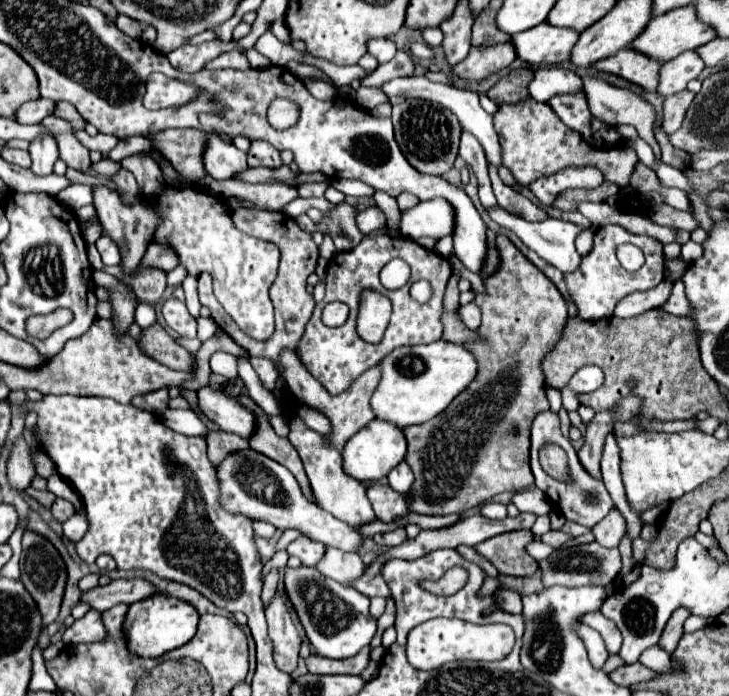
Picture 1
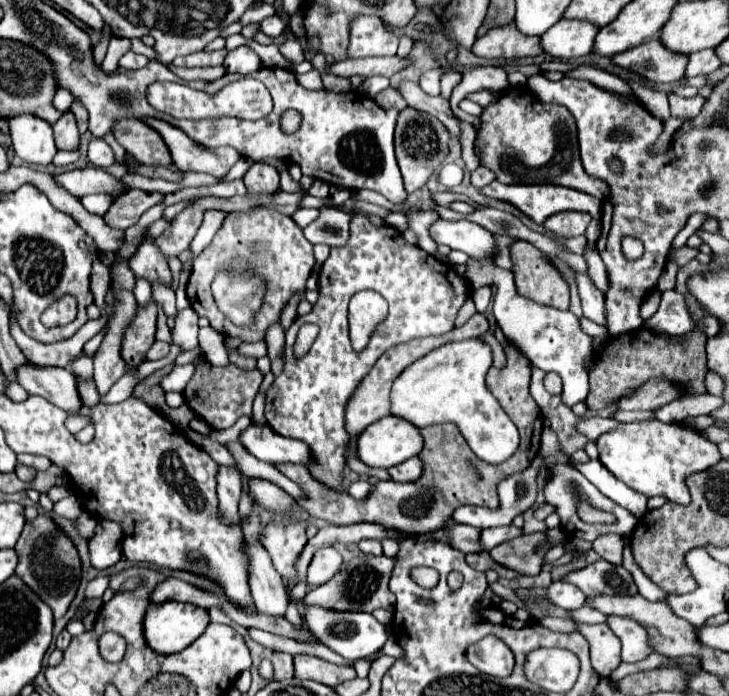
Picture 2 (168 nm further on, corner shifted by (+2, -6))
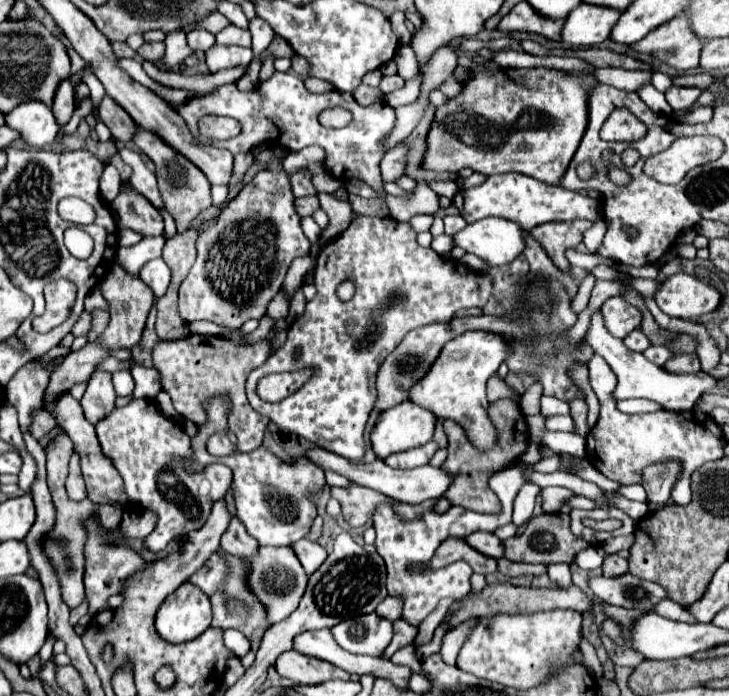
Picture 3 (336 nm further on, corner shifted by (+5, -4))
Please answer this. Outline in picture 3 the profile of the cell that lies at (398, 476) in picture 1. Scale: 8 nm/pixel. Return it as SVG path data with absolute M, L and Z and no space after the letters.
M429 441L427 445L421 445L421 447L415 447L415 449L409 449L409 451L403 451L403 453L397 453L397 455L389 455L385 459L385 463L389 467L395 467L395 469L411 469L411 467L421 467L421 465L427 465L431 455L437 451L437 445L433 441Z

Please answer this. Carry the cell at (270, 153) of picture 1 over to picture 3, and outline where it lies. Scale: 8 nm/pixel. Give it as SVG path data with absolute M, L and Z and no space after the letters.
M259 171L219 215L219 221L199 235L197 261L179 287L183 321L207 319L239 329L247 319L263 317L293 259L309 255L311 243L301 231L293 199L285 171Z

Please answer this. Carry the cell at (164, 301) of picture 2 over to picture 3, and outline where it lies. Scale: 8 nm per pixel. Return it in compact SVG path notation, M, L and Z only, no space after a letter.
M151 259L149 263L143 265L139 277L147 287L151 287L155 297L163 297L171 281L171 269L165 265L163 259Z

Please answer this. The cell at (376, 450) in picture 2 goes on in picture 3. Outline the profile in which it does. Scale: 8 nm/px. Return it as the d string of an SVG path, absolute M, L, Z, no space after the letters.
M403 401L397 407L383 411L371 431L371 445L379 459L409 451L431 441L435 417L427 409Z

